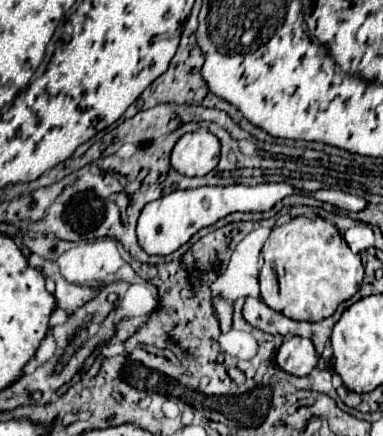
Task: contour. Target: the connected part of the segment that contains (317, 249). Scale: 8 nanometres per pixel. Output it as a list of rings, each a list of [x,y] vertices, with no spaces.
[[[293,218],[283,226],[275,226],[263,246],[261,268],[261,298],[263,302],[283,312],[287,318],[319,322],[335,314],[341,302],[349,300],[363,280],[361,256],[353,254],[335,230],[323,218]]]

